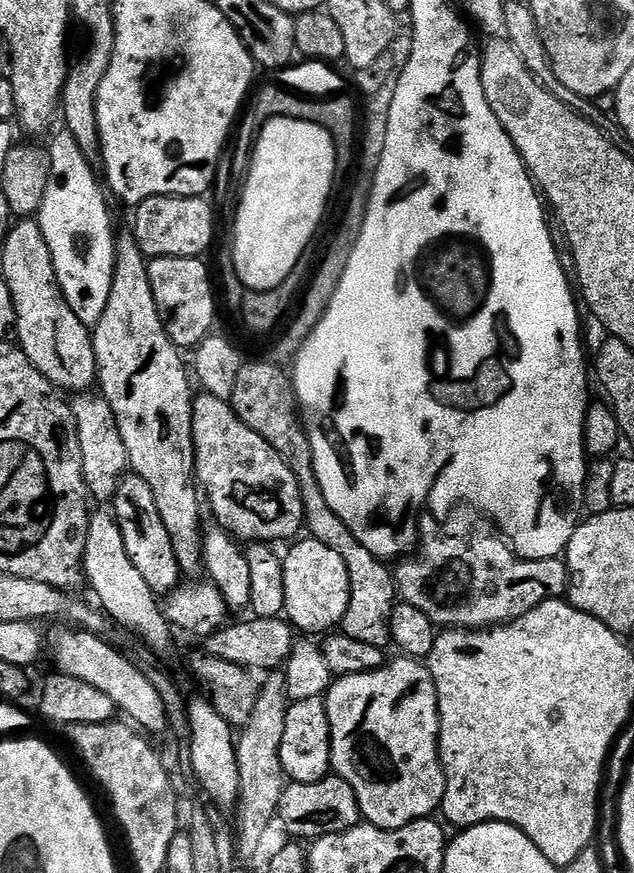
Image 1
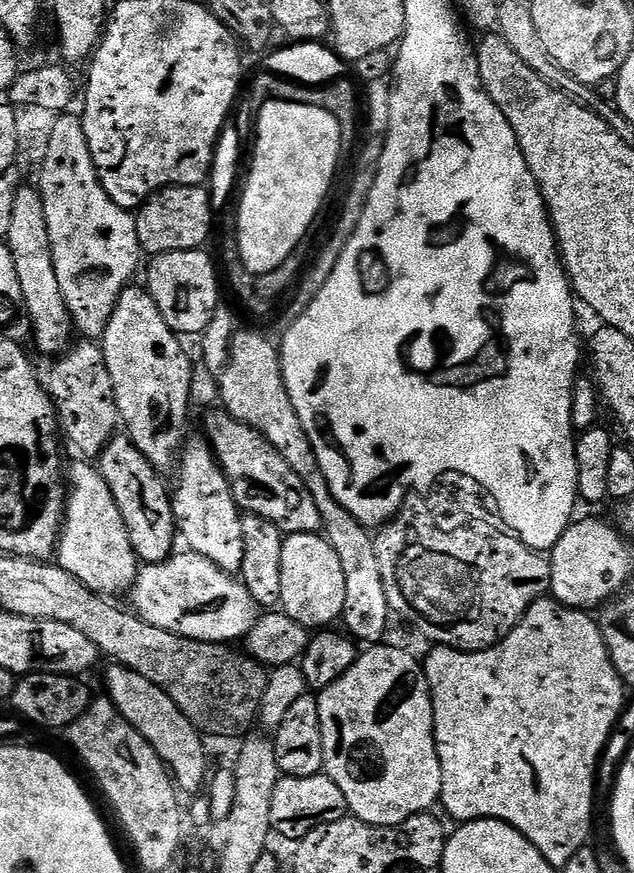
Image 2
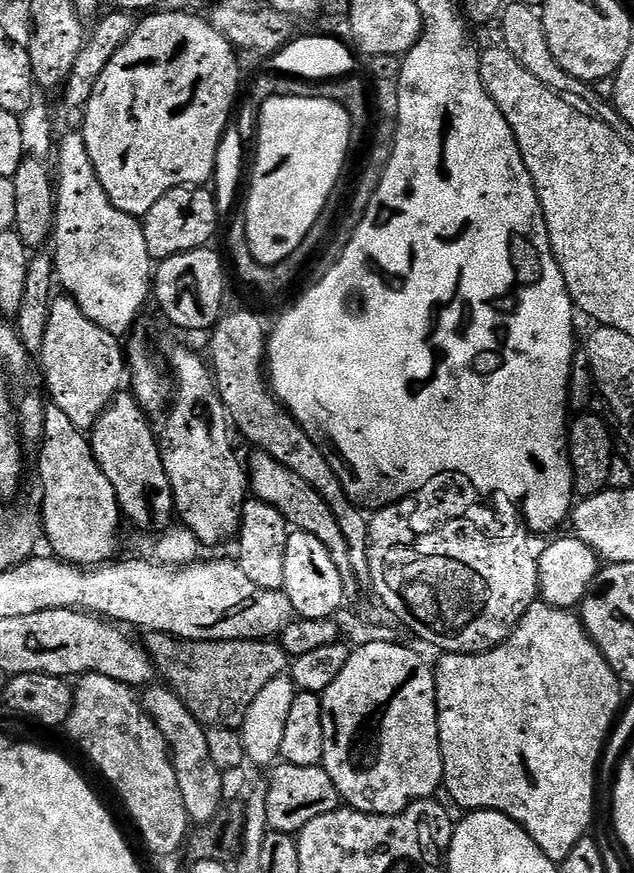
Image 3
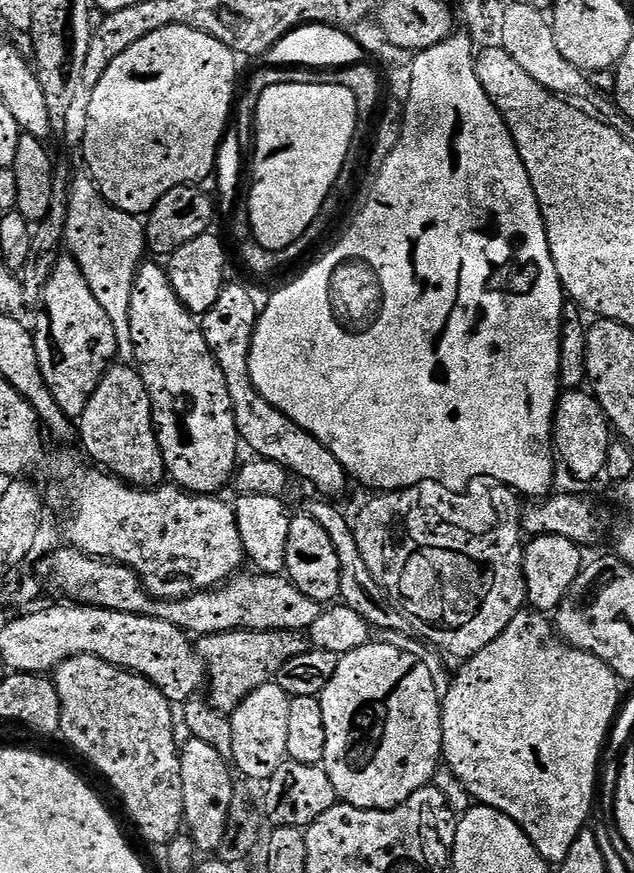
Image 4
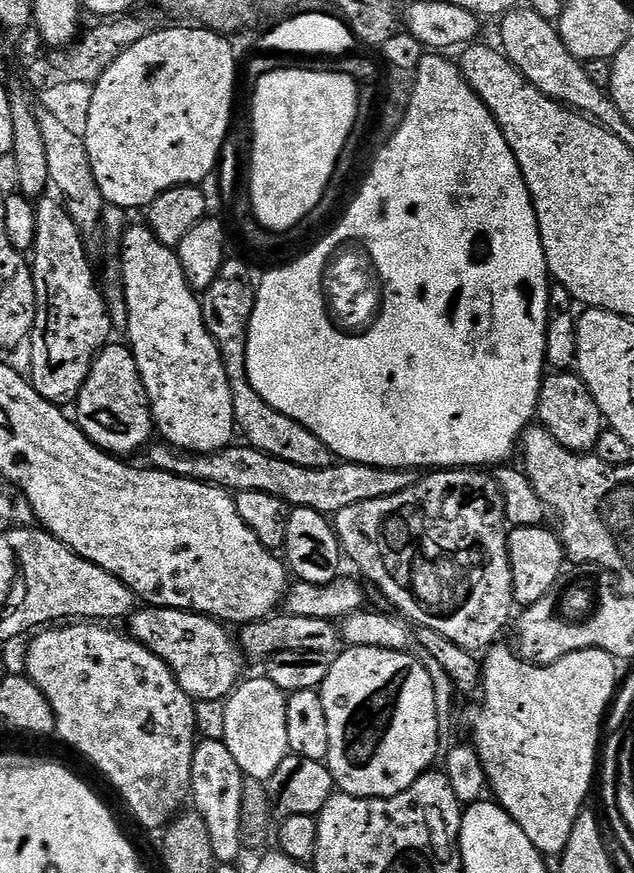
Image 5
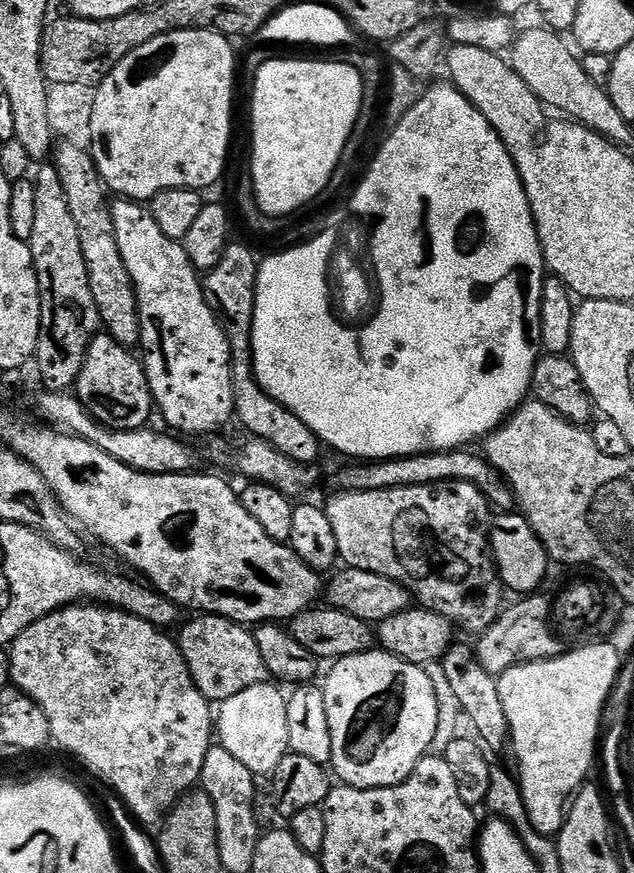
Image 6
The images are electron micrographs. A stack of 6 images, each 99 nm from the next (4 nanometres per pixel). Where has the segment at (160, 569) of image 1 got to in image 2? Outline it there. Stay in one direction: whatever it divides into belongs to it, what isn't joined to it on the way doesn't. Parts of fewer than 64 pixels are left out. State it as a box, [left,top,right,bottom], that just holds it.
[98,434,178,564]

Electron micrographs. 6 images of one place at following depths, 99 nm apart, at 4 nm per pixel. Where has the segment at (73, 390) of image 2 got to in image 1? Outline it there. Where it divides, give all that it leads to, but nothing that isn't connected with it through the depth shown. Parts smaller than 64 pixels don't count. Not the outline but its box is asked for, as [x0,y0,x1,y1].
[70,390,129,501]

